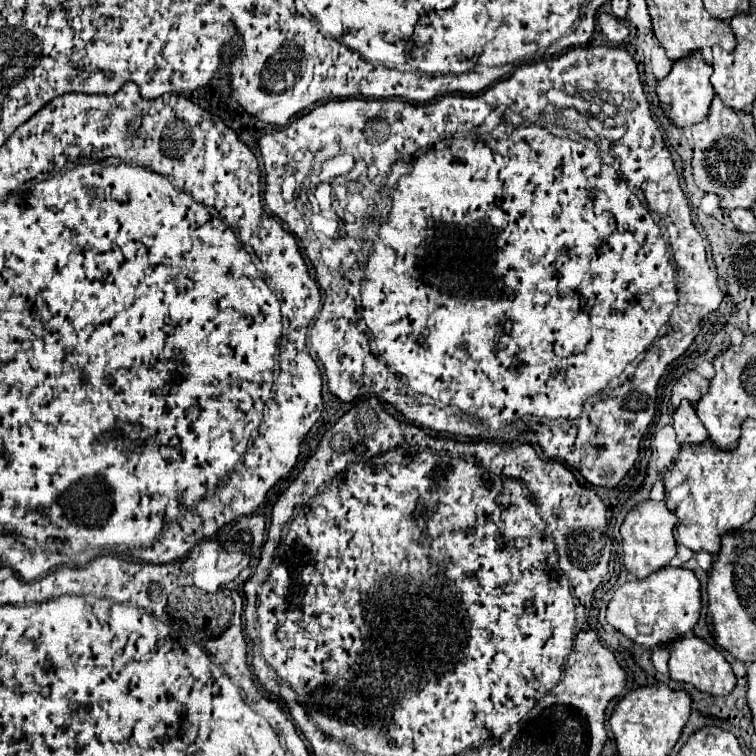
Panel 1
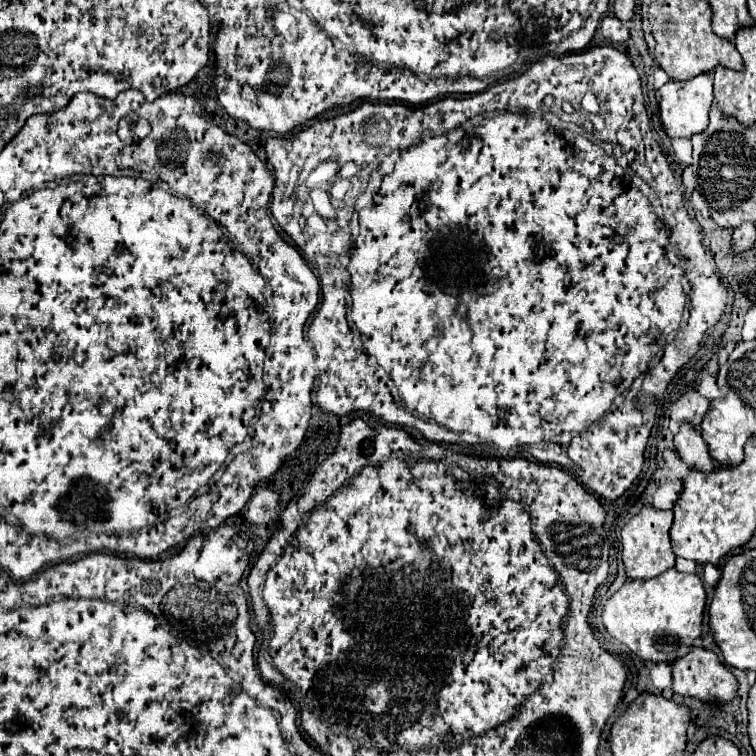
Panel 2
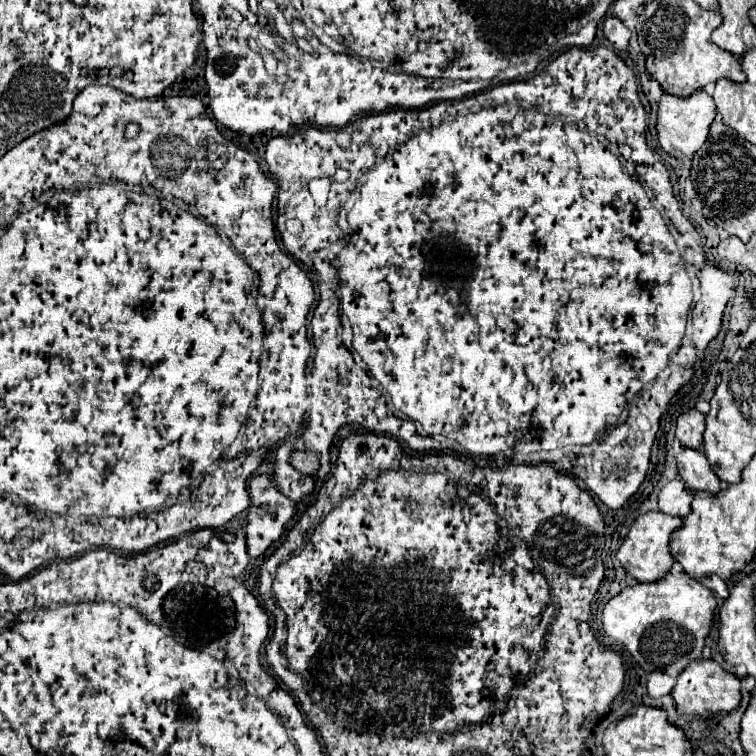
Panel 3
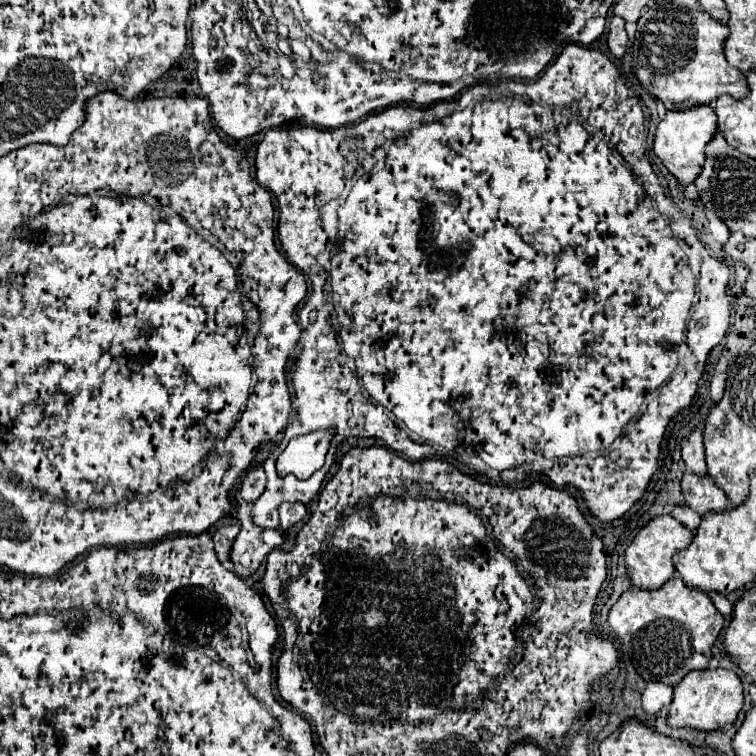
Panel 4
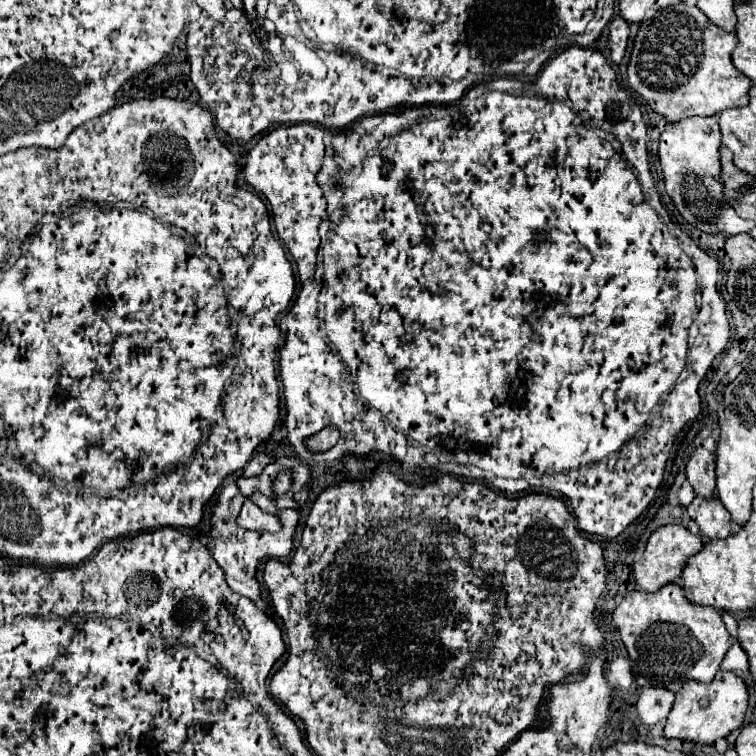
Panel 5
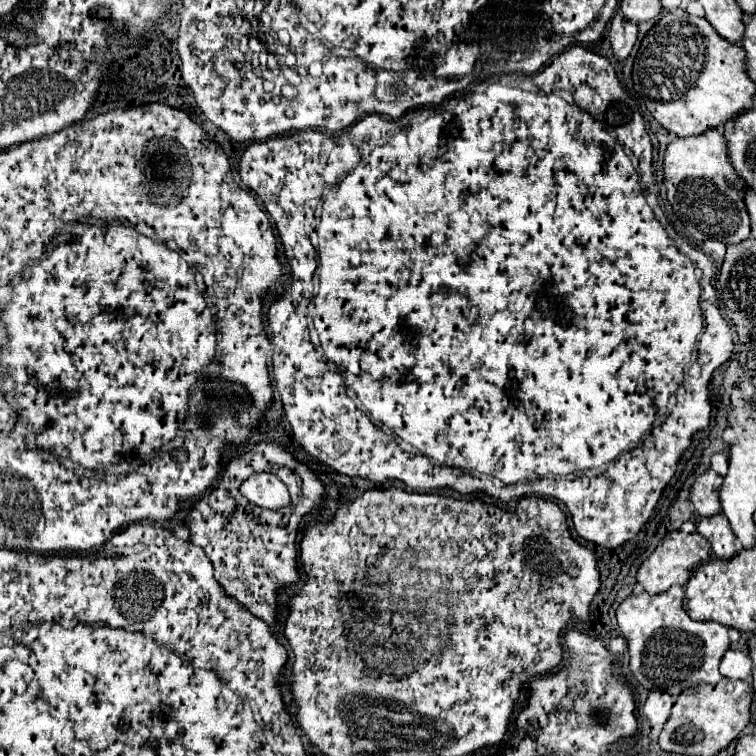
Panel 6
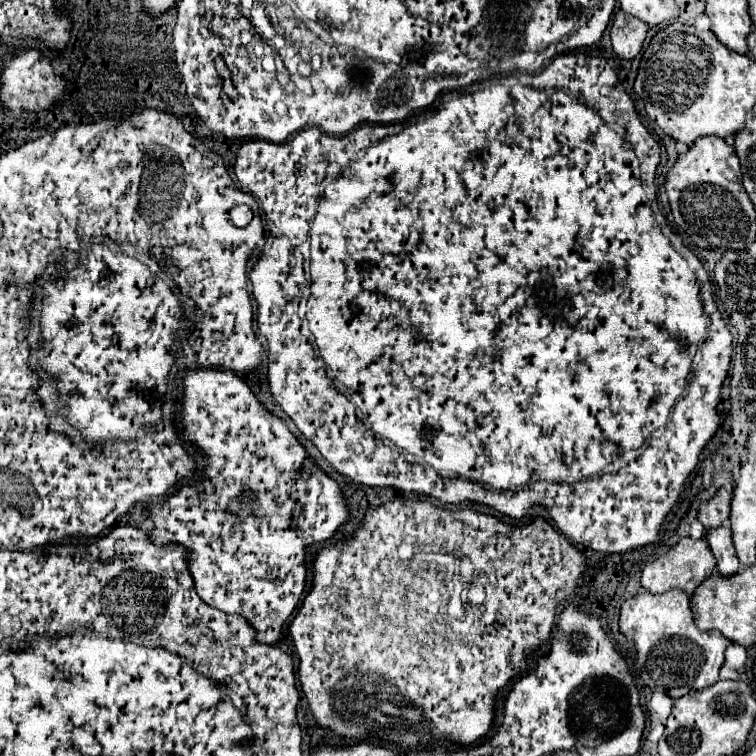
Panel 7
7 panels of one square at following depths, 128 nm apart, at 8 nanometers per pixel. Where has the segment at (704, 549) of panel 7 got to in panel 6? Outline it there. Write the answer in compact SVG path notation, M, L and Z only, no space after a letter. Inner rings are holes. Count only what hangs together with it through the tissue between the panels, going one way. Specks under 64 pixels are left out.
M672 530L672 532L668 532L662 538L662 542L656 546L656 550L640 564L636 580L644 586L644 590L648 594L664 592L664 590L668 590L674 584L684 586L688 576L690 576L690 568L696 566L702 560L708 560L710 554L712 554L712 550L710 550L708 540L704 540L704 536L700 536L696 532L694 534L686 534L682 530Z

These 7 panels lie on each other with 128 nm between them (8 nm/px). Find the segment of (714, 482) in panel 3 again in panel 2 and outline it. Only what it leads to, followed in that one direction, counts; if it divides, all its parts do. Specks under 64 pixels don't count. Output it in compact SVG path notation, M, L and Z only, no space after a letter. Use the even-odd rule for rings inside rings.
M688 422L680 424L680 432L674 436L674 448L676 448L678 456L690 468L700 468L700 470L716 468L716 462L710 458L708 444L704 442L700 430Z

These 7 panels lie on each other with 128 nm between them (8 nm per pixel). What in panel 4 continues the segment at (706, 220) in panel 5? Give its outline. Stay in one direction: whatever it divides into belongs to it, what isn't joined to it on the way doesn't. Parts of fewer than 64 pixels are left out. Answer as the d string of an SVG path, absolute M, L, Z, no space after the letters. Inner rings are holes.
M696 104L688 110L668 110L654 136L654 154L664 160L670 174L680 182L694 182L704 162L704 146L716 134L716 112L708 104Z

